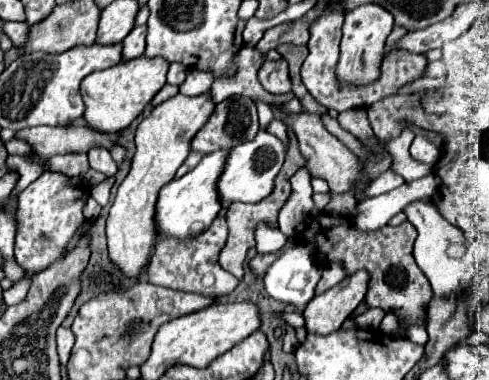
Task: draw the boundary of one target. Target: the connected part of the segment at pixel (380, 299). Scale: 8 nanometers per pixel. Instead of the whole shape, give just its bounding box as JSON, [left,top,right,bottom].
[298,214,434,328]

